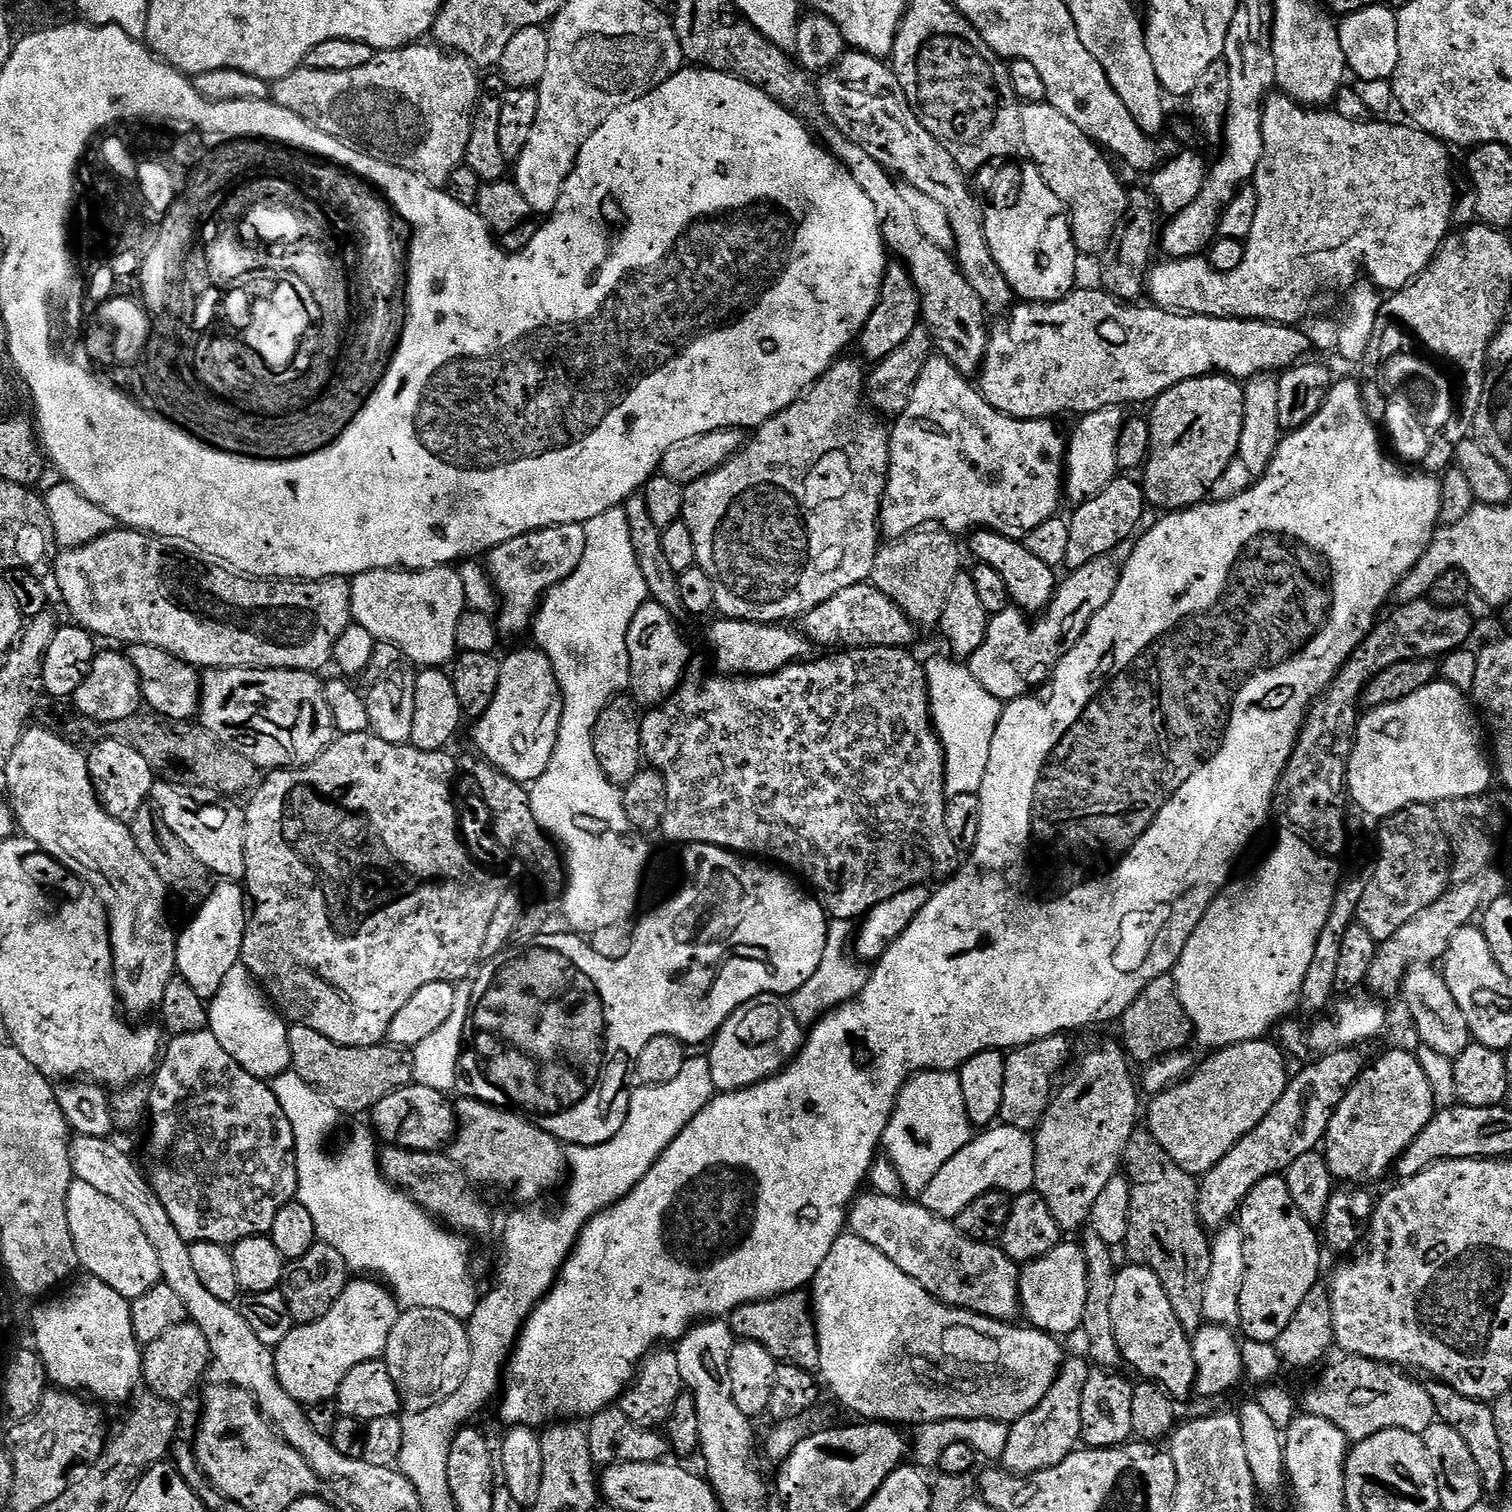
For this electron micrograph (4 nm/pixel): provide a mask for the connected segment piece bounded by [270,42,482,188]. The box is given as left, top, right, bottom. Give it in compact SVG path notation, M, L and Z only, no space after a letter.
M417 42L407 44L404 48L385 48L377 51L370 58L370 62L366 62L366 66L358 66L358 70L314 70L313 68L305 68L303 66L298 67L290 74L286 74L286 78L275 81L271 85L270 99L273 104L290 110L290 114L298 114L298 118L310 122L310 126L314 126L331 136L339 136L345 142L355 142L357 145L367 149L371 155L384 160L388 164L398 166L418 178L422 178L431 188L444 188L447 185L450 174L454 174L454 170L461 167L464 162L466 145L470 142L470 126L476 113L476 106L482 99L479 74L481 75L477 65L473 64L468 57L461 56L458 52L442 48L435 42Z

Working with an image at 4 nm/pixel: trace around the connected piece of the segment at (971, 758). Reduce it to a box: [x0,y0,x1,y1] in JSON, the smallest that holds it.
[926,655,1004,797]

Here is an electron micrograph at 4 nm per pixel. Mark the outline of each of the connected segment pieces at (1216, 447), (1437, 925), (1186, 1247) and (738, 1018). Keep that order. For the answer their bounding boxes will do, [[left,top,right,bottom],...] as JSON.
[[1142,374,1244,513],[1366,866,1508,998],[1122,1130,1212,1334],[706,996,805,1093]]

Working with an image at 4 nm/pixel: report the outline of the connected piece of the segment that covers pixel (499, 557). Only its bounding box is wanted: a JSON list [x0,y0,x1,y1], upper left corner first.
[486,524,586,637]

